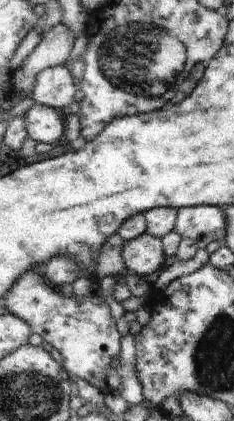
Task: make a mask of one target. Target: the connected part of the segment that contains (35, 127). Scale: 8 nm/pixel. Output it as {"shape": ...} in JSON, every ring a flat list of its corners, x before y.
{"shape":[[34,103,26,111,25,117,26,130,31,140,55,144,63,141,64,119,53,108]]}

